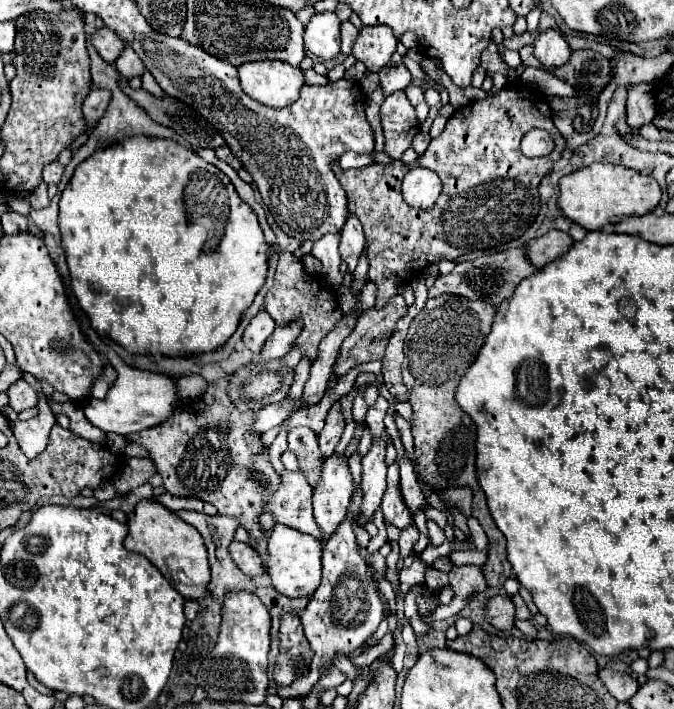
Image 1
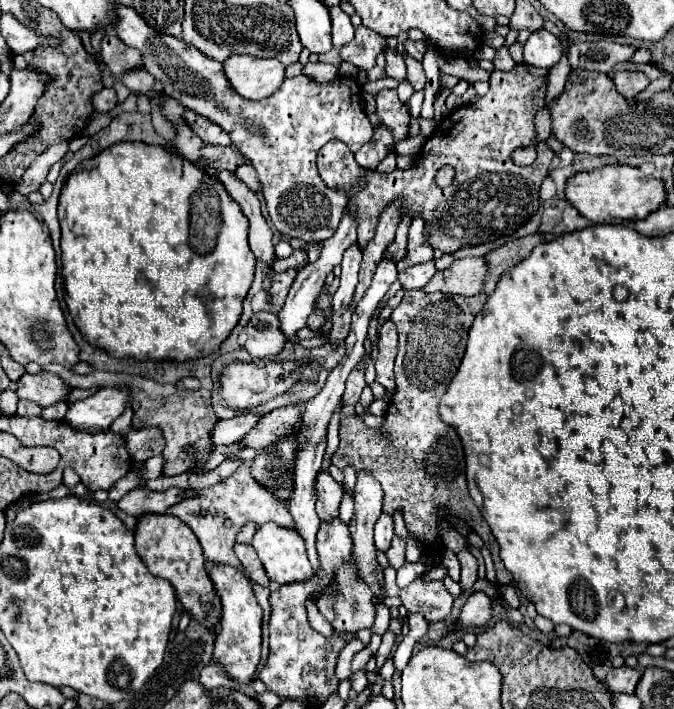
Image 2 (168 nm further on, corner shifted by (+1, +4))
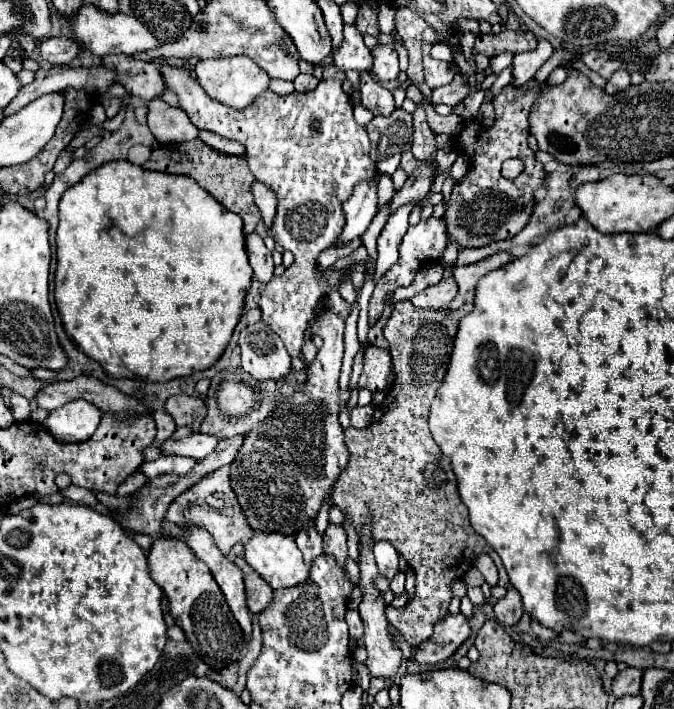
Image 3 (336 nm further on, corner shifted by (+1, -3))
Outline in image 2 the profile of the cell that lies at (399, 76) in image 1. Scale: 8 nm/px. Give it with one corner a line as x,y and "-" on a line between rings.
389,46
385,48
385,54
387,54
387,66
385,66
385,74
387,74
389,78
395,78
395,80
403,82
403,80
407,78
403,56
401,56
397,50
391,50

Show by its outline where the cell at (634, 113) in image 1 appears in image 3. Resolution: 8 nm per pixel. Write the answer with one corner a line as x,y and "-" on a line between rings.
619,69
619,71
615,71
613,75
611,75
611,79
607,81
607,85
605,85
605,91
609,93
609,95
613,95
613,93
617,93
617,91
623,91
625,87
629,87
631,83
629,83
629,73
625,71
625,69

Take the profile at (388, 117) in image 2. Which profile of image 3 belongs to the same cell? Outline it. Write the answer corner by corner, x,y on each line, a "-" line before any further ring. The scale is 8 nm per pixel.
369,73
359,75
359,95
359,103
373,115
391,115
395,109
391,91
385,89
381,83
373,81

